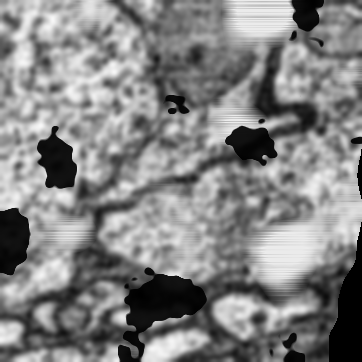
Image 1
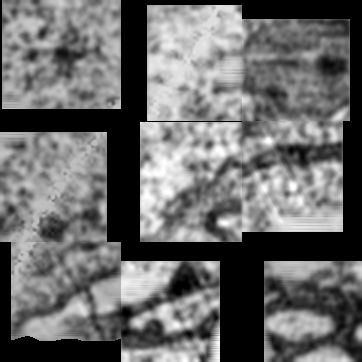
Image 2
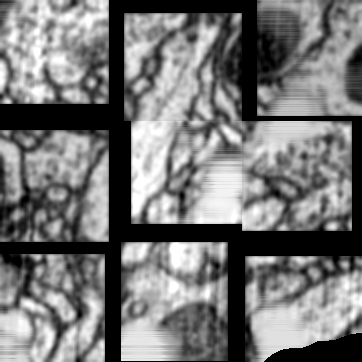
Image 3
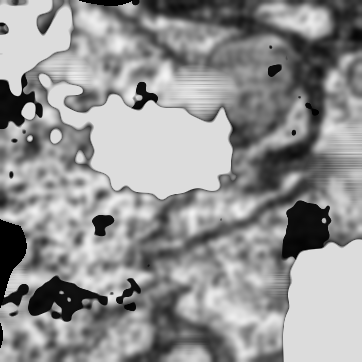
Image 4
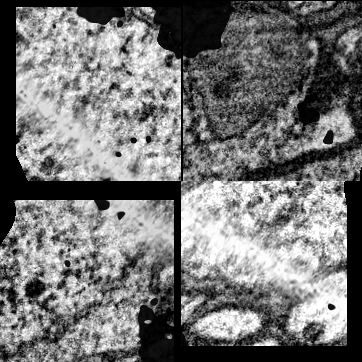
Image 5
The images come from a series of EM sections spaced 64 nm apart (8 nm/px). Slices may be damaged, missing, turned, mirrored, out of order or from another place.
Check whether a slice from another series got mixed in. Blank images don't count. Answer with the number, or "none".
3

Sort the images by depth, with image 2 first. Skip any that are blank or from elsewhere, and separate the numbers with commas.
2, 5, 1, 4

